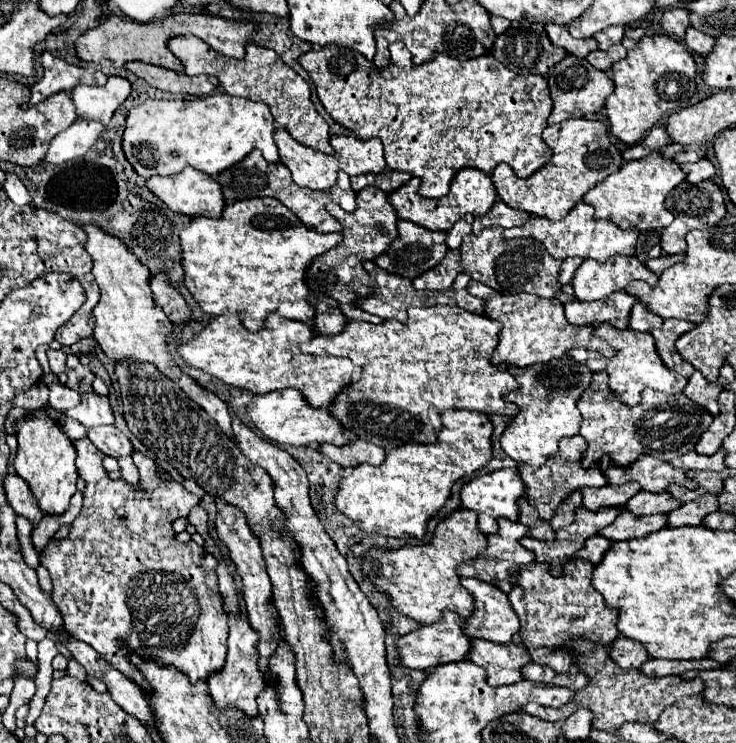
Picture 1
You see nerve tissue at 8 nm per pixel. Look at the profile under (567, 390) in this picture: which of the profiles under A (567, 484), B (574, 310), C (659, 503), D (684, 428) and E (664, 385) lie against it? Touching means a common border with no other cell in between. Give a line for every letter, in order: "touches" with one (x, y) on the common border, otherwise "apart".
A: touches (555, 454)
B: apart
C: apart
D: touches (578, 401)
E: touches (581, 362)

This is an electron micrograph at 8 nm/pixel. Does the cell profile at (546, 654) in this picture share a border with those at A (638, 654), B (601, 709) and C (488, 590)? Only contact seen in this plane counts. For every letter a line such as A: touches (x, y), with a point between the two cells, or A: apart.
A: touches (614, 640)
B: touches (579, 653)
C: touches (515, 611)

